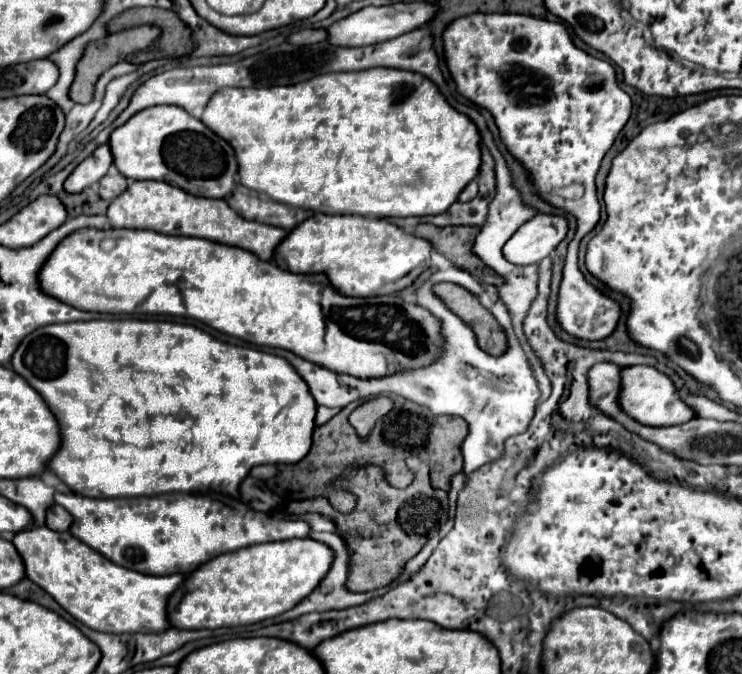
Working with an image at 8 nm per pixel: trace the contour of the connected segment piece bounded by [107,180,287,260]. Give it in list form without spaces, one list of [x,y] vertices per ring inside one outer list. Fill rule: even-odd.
[[[157,180],[131,182],[129,188],[109,204],[107,218],[111,228],[135,228],[135,230],[153,230],[153,232],[171,234],[171,236],[207,238],[213,242],[249,250],[257,254],[261,260],[273,260],[277,246],[287,236],[287,230],[283,228],[241,218],[237,212],[233,212],[227,200],[191,196],[177,186],[171,186],[167,182],[157,182]]]

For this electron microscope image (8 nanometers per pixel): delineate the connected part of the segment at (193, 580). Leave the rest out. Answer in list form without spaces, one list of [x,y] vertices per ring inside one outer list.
[[[303,538],[285,542],[267,542],[221,554],[187,576],[181,588],[169,600],[169,622],[175,628],[201,630],[223,626],[245,626],[265,618],[275,618],[301,600],[317,586],[327,568],[331,568],[331,548],[327,544]]]

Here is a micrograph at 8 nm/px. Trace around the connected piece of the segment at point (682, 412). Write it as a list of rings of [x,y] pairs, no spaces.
[[[629,366],[621,372],[621,382],[623,382],[621,400],[619,400],[621,408],[641,424],[675,426],[695,418],[695,410],[681,400],[675,382],[667,374],[659,372],[655,366]]]

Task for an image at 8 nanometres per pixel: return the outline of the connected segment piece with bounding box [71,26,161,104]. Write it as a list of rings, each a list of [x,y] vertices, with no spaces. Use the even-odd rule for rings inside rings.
[[[137,26],[137,28],[123,30],[119,34],[111,34],[105,40],[99,40],[99,42],[89,44],[87,50],[85,50],[85,56],[77,64],[75,84],[71,86],[71,100],[77,102],[77,104],[89,104],[93,100],[95,84],[97,84],[99,76],[103,74],[103,70],[111,68],[115,62],[121,62],[125,56],[129,56],[133,52],[139,52],[139,50],[145,50],[147,46],[151,46],[159,38],[159,32],[161,32],[161,28],[157,28],[157,26]],[[81,82],[83,82],[83,86],[81,86]],[[81,92],[83,92],[83,96],[81,96]]]

